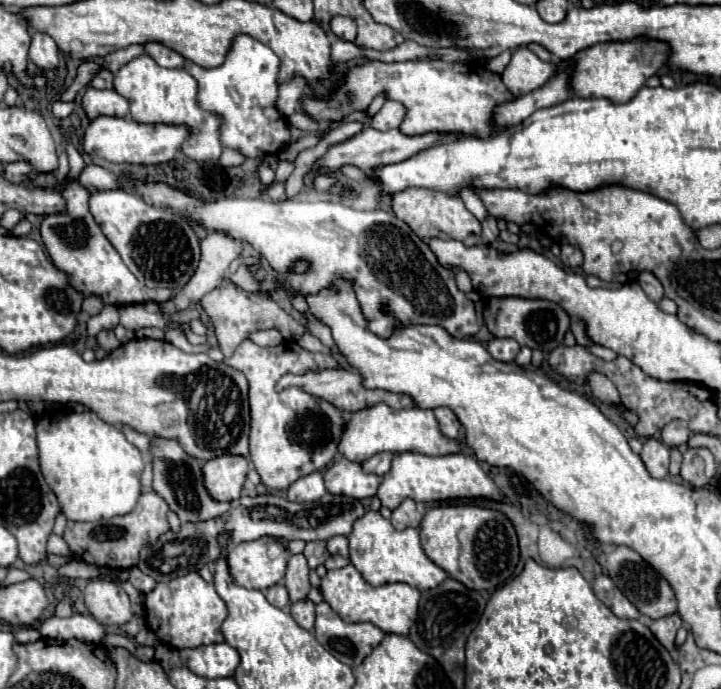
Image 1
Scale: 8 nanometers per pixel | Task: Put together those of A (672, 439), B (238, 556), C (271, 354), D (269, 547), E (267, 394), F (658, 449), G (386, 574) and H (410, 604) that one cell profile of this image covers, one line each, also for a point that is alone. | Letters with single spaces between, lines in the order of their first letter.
A
B D
C E
F
G
H

